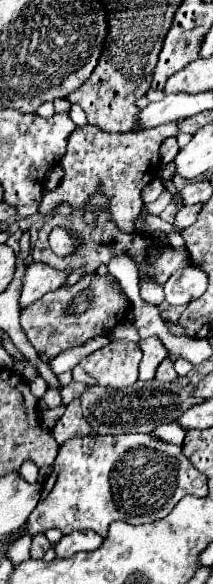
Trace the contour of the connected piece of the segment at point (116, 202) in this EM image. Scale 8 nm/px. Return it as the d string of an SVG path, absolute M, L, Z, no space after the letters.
M165 123L145 131L133 133L107 133L97 129L95 125L75 127L67 141L67 151L61 157L59 165L65 171L61 183L53 191L43 191L39 211L47 213L57 203L65 201L83 211L83 219L87 225L95 225L95 219L101 215L97 209L91 209L91 197L103 195L107 197L105 211L111 215L121 233L135 233L135 219L141 213L143 201L141 191L149 185L159 167L159 145L169 137L177 135L177 123Z

